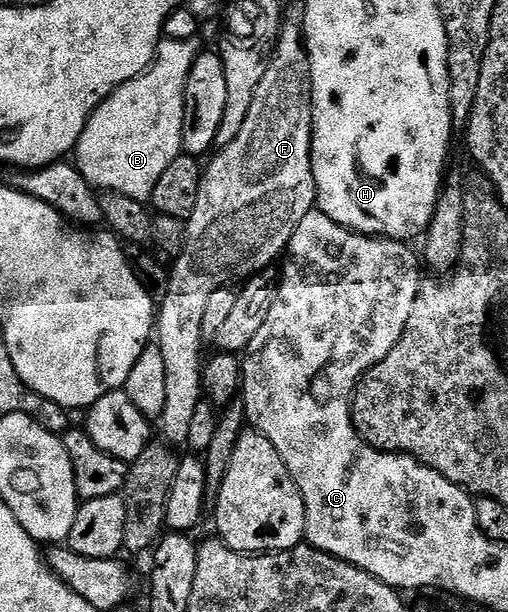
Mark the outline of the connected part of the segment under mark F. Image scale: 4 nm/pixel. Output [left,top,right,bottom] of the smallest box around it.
[154,19,317,446]

